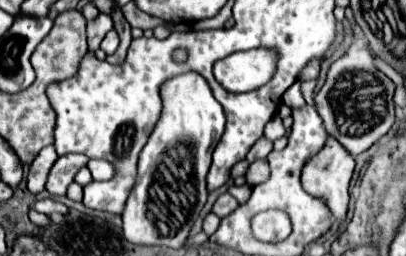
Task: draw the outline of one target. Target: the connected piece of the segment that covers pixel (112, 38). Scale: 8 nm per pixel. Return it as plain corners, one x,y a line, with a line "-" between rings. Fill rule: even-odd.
112,29
112,31
108,31
108,35
106,35
104,41
102,41
102,51
104,51
106,55
112,55
112,53
118,49
118,43
120,43
118,33

